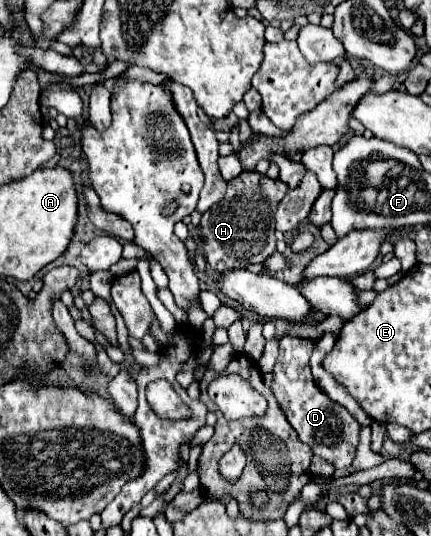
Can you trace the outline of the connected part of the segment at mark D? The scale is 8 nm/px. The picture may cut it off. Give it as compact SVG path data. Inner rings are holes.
M283 335L279 339L279 357L273 367L273 381L271 391L283 409L285 417L289 419L291 427L297 431L299 439L313 449L315 455L329 461L335 469L349 469L359 445L361 425L351 417L351 413L341 407L339 403L331 401L315 383L311 369L309 369L309 355L313 349L311 339Z

